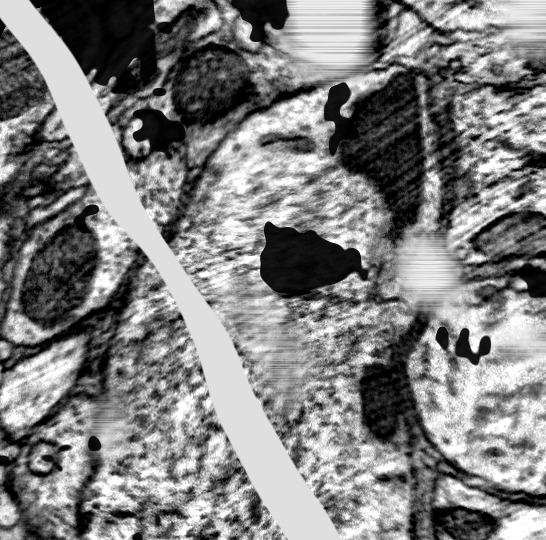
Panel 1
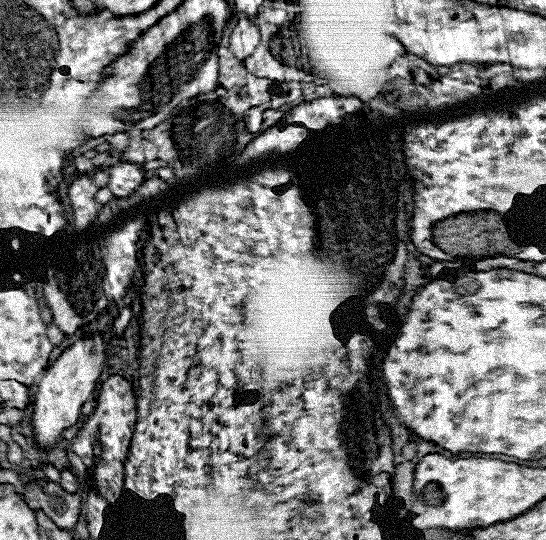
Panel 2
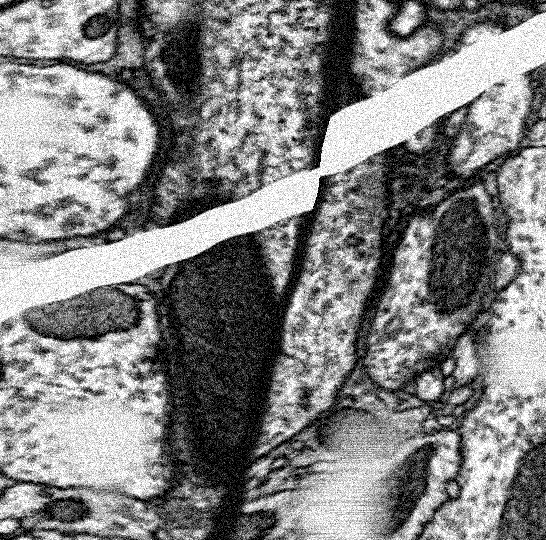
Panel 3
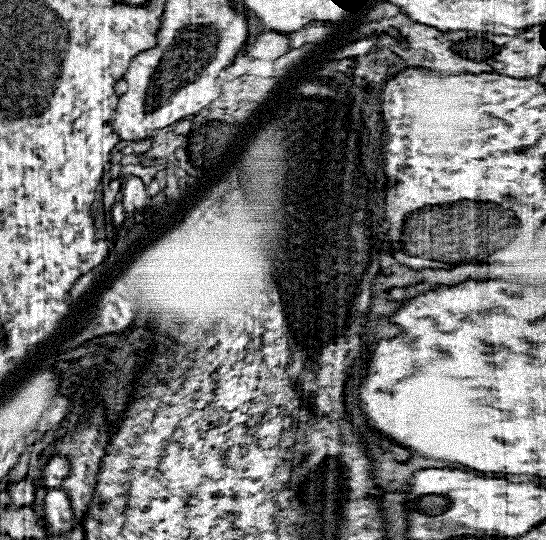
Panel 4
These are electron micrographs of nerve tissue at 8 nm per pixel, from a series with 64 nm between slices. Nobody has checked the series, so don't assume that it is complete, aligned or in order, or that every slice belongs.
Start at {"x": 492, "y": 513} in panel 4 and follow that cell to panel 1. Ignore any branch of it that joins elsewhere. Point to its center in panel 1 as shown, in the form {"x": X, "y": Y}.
{"x": 524, "y": 532}

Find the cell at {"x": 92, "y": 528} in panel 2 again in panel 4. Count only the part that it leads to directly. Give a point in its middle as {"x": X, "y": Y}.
{"x": 58, "y": 517}

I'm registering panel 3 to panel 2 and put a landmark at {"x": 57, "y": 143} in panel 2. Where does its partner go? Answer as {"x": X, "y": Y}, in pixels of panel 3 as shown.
{"x": 498, "y": 414}

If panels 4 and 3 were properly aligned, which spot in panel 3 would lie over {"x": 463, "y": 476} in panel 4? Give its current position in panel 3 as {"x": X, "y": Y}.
{"x": 81, "y": 55}

